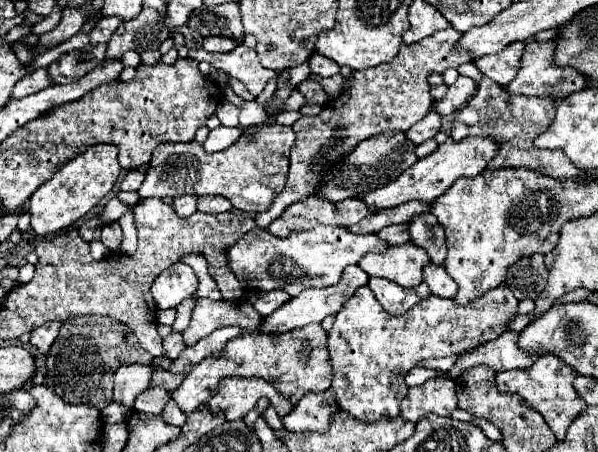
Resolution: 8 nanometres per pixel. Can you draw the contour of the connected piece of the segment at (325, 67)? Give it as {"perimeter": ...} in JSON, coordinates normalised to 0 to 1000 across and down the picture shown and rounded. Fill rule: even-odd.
{"perimeter":[[[525,117],[518,126],[518,162],[538,166],[538,170],[555,170],[555,166],[569,162],[569,148],[555,131],[548,131],[548,126],[535,122],[535,117]]]}

